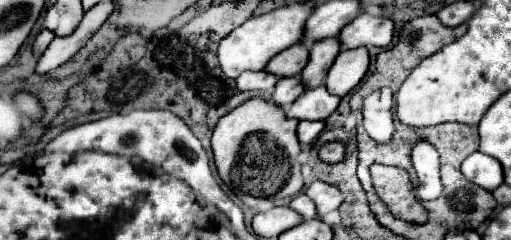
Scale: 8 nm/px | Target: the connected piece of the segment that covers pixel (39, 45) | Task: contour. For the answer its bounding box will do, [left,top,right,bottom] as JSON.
[33,29,55,57]

